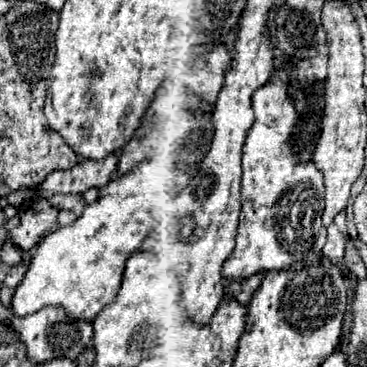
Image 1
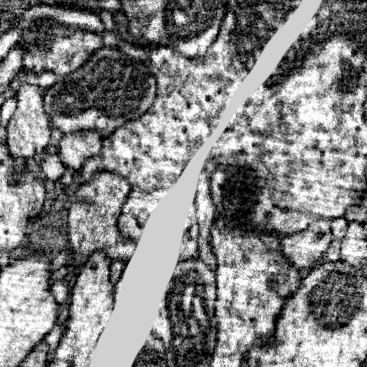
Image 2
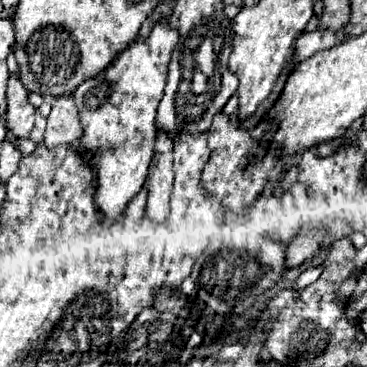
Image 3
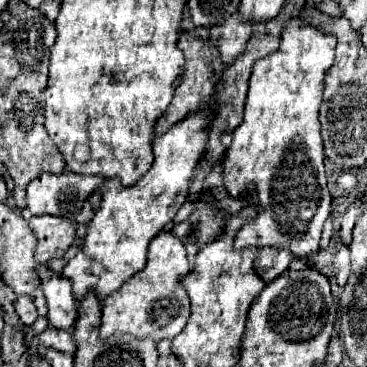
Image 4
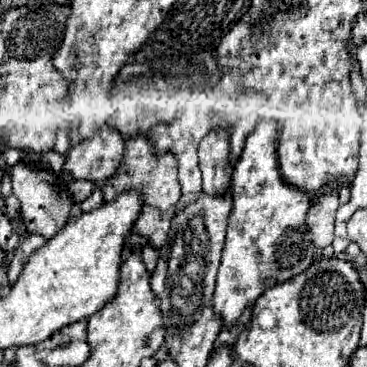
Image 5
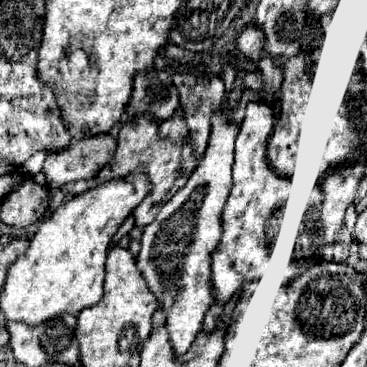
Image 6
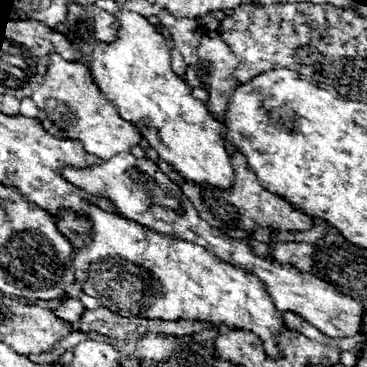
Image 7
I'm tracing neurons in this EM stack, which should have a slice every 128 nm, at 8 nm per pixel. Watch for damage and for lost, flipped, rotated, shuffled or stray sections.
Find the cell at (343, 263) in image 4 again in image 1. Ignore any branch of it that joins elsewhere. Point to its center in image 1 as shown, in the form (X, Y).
(335, 249)

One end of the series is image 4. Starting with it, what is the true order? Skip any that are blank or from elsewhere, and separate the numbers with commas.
4, 7, 1, 6, 5, 3, 2

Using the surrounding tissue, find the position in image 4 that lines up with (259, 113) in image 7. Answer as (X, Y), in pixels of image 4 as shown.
(94, 132)

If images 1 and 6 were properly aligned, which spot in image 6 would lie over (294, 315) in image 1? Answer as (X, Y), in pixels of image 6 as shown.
(307, 324)

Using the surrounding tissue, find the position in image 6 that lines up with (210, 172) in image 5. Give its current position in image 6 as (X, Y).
(199, 171)

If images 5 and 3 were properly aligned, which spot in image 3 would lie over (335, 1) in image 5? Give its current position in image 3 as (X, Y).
(12, 345)

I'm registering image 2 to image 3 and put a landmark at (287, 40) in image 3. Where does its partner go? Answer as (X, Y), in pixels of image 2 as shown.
(76, 332)

